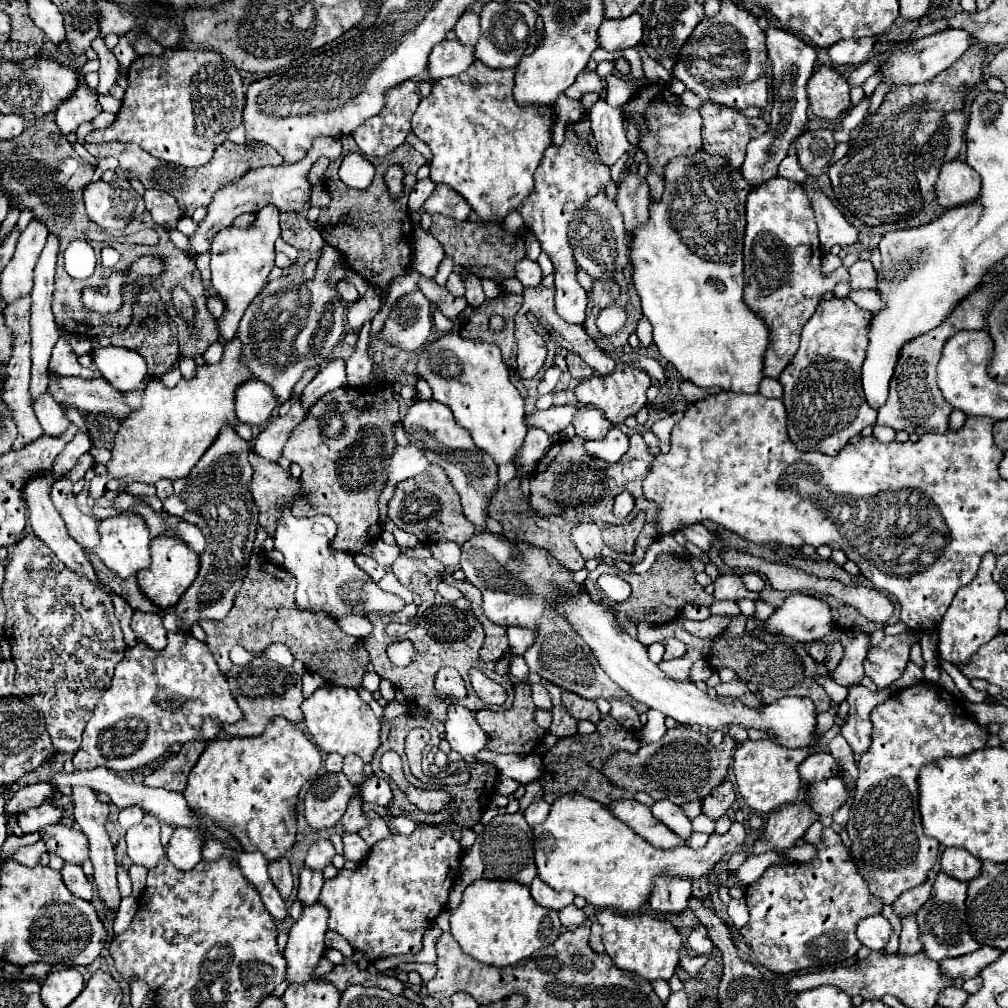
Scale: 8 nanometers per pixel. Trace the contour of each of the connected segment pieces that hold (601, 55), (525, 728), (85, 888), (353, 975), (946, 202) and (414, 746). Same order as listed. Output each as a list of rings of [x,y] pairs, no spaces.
[[[597,48],[591,56],[591,59],[596,61],[597,63],[600,63],[602,61],[608,60],[608,61],[613,61],[622,56],[622,51],[617,50],[615,52],[607,52],[606,50],[602,48]]]
[[[516,684],[516,698],[514,698],[514,704],[510,710],[506,710],[506,712],[492,712],[488,708],[480,710],[476,714],[476,720],[488,736],[486,748],[490,752],[498,752],[498,754],[530,754],[530,752],[534,752],[534,748],[542,740],[542,734],[538,734],[538,726],[534,722],[534,710],[536,710],[536,706],[532,704],[532,694],[530,694],[528,684]]]
[[[66,862],[64,868],[60,870],[60,874],[62,874],[62,880],[64,880],[66,888],[74,896],[78,896],[82,900],[90,900],[92,898],[92,884],[90,884],[90,880],[86,878],[86,874],[82,872],[82,868],[78,864]]]
[[[344,958],[342,964],[338,964],[330,974],[324,976],[328,982],[332,982],[340,992],[344,992],[352,984],[362,984],[362,986],[380,986],[390,990],[392,994],[402,994],[404,984],[398,978],[390,978],[384,974],[370,974],[368,970],[360,970],[358,962]]]
[[[962,160],[944,162],[936,182],[938,204],[946,210],[964,202],[972,202],[980,194],[980,176]]]
[[[414,728],[410,730],[410,734],[406,736],[406,758],[408,758],[408,766],[410,772],[422,780],[423,783],[429,783],[429,777],[422,772],[420,768],[420,760],[422,760],[422,750],[430,742],[430,732],[426,728]]]

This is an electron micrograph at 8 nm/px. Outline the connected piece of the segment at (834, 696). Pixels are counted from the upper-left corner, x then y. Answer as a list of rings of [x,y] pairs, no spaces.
[[[830,678],[824,679],[822,686],[830,696],[831,700],[833,700],[836,704],[839,704],[847,697],[847,688],[835,685],[835,682],[830,680]]]

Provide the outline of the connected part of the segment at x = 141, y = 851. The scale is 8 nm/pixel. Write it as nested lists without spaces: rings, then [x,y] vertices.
[[[146,814],[138,826],[132,826],[126,832],[128,856],[134,864],[152,868],[164,856],[164,846],[160,844],[160,824],[158,818]]]

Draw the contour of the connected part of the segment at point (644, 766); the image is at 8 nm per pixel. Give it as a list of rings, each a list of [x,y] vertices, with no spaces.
[[[668,730],[668,734],[658,742],[640,742],[640,750],[636,754],[630,752],[616,752],[604,762],[600,768],[602,774],[614,784],[624,790],[632,792],[648,792],[654,800],[670,800],[678,806],[702,800],[712,788],[716,788],[728,772],[732,762],[732,748],[736,742],[730,736],[724,736],[722,744],[710,746],[708,738],[694,730]]]

